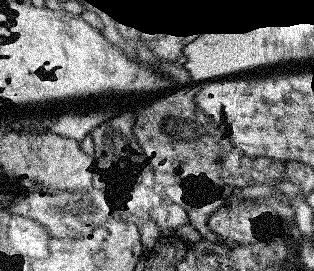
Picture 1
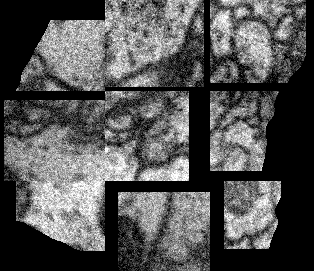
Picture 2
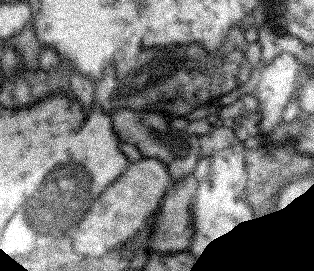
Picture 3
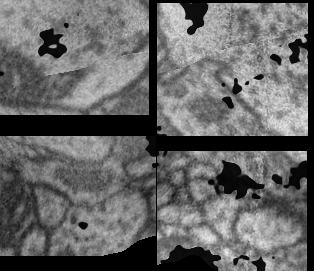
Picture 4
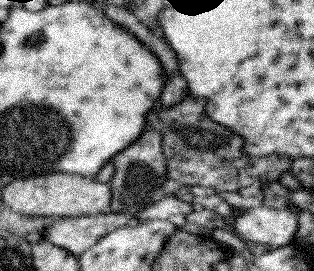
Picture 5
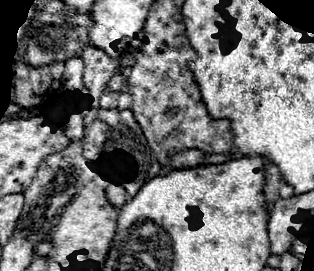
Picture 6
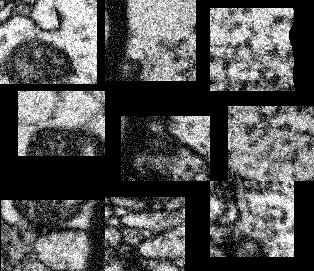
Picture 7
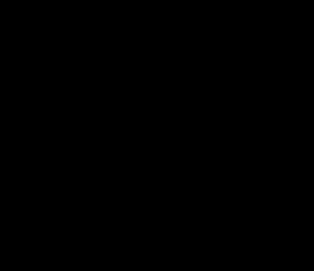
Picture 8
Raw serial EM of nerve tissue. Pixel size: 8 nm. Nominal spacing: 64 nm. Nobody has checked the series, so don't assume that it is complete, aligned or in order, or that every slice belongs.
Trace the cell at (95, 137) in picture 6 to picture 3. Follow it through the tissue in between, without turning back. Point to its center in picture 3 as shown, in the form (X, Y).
(224, 136)

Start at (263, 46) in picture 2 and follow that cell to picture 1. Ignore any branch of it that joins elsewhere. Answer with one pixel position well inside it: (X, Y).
(242, 225)

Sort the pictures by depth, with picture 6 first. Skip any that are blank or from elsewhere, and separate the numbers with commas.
6, 4, 1, 5, 3, 7, 2

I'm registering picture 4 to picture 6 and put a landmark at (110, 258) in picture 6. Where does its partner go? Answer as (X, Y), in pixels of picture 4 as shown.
(21, 101)

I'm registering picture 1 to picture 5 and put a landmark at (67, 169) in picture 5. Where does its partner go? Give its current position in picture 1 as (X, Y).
(58, 132)

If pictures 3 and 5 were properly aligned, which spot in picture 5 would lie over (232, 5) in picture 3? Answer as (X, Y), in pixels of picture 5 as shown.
(289, 140)

